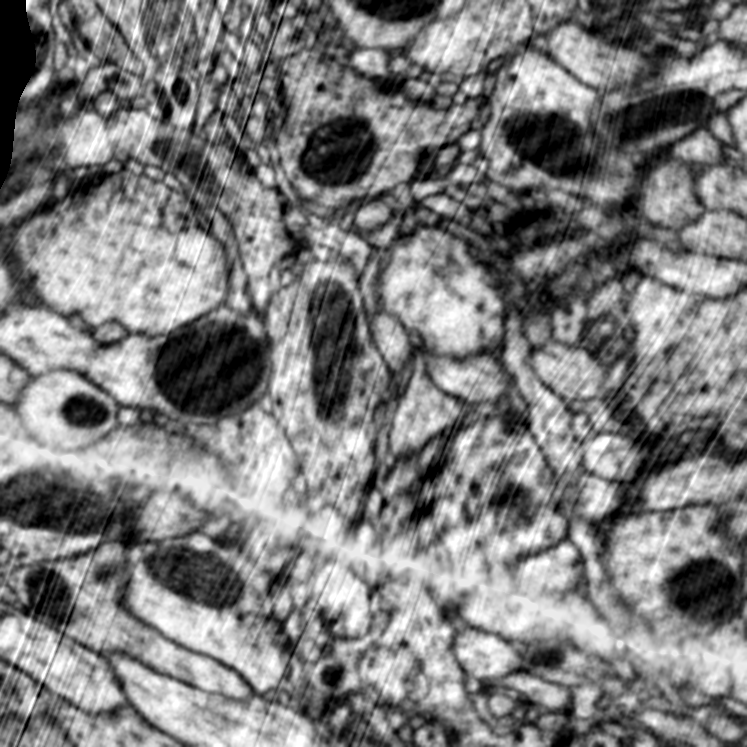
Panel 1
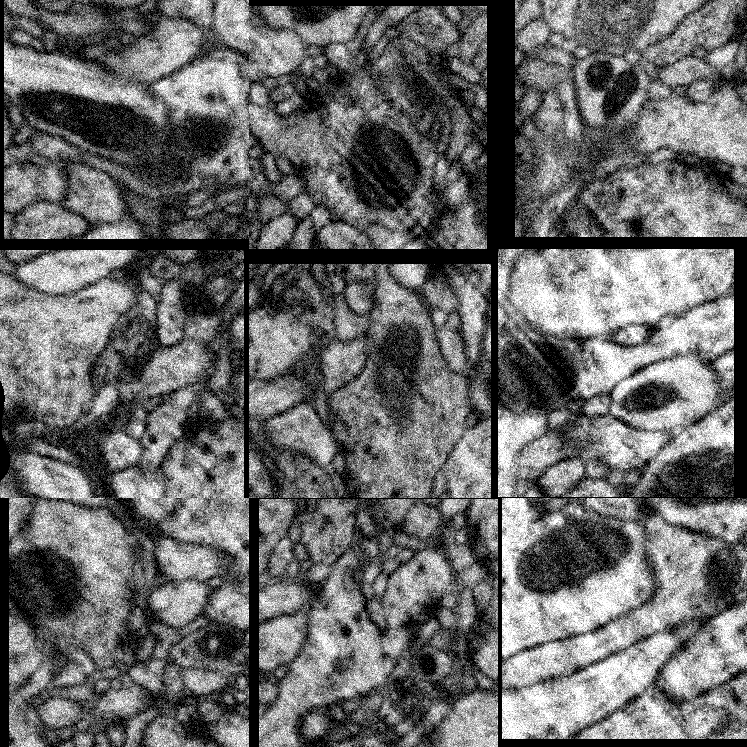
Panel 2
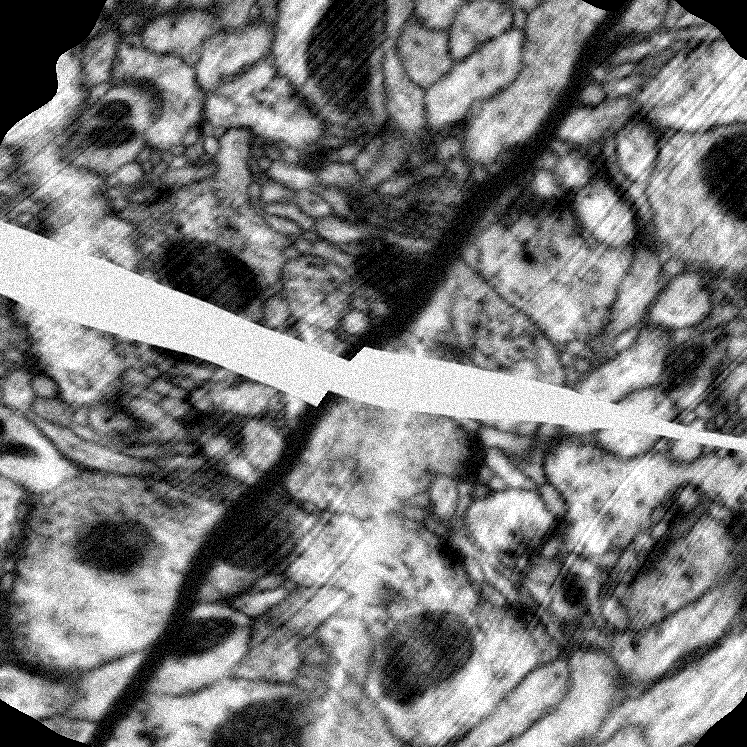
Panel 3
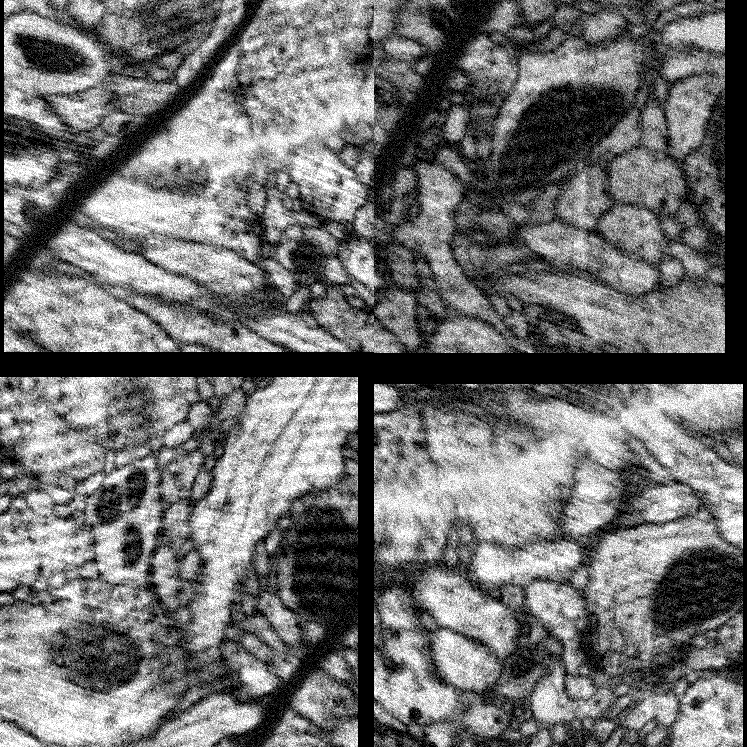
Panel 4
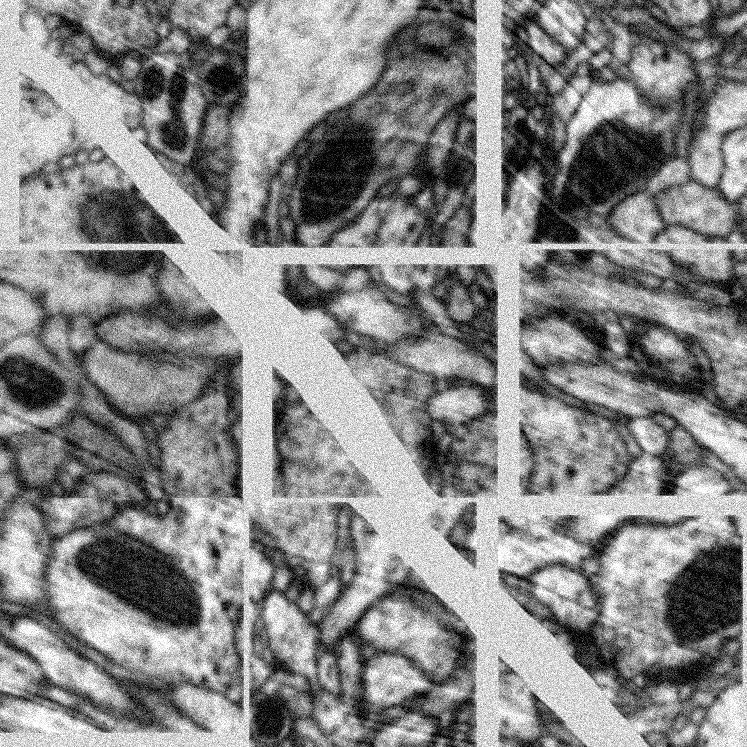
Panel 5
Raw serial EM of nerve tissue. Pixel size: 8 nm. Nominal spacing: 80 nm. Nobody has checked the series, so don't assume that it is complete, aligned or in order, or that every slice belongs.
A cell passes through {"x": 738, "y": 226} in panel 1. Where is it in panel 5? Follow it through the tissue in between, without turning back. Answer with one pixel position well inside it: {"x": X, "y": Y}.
{"x": 707, "y": 257}

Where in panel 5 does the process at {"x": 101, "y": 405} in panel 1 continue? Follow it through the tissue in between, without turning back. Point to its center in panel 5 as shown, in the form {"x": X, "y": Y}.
{"x": 17, "y": 388}

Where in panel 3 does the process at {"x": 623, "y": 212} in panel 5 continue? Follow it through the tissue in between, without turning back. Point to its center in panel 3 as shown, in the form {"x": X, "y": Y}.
{"x": 425, "y": 49}

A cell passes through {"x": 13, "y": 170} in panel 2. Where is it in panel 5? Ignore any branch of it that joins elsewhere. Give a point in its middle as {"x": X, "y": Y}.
{"x": 696, "y": 207}

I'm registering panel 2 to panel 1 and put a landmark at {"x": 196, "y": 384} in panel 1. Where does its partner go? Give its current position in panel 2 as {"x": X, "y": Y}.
{"x": 534, "y": 386}

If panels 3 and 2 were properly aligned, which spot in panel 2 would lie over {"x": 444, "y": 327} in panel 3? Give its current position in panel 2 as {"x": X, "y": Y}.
{"x": 330, "y": 458}

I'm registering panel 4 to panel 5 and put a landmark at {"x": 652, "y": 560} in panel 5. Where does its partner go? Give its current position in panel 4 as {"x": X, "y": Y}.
{"x": 629, "y": 561}

